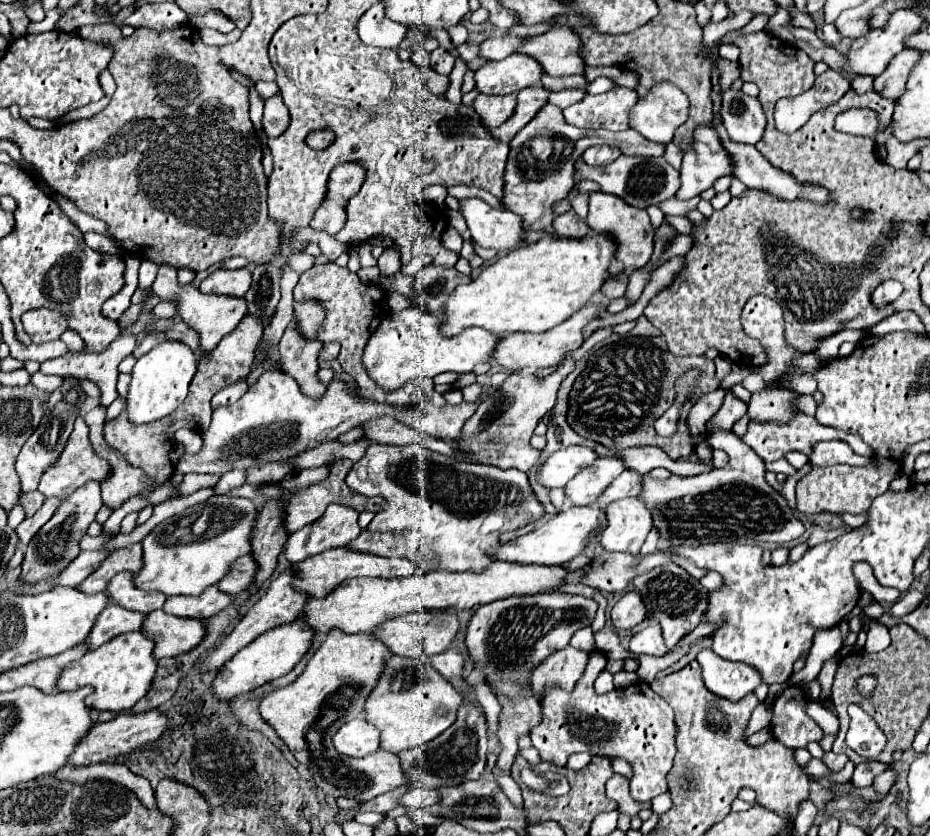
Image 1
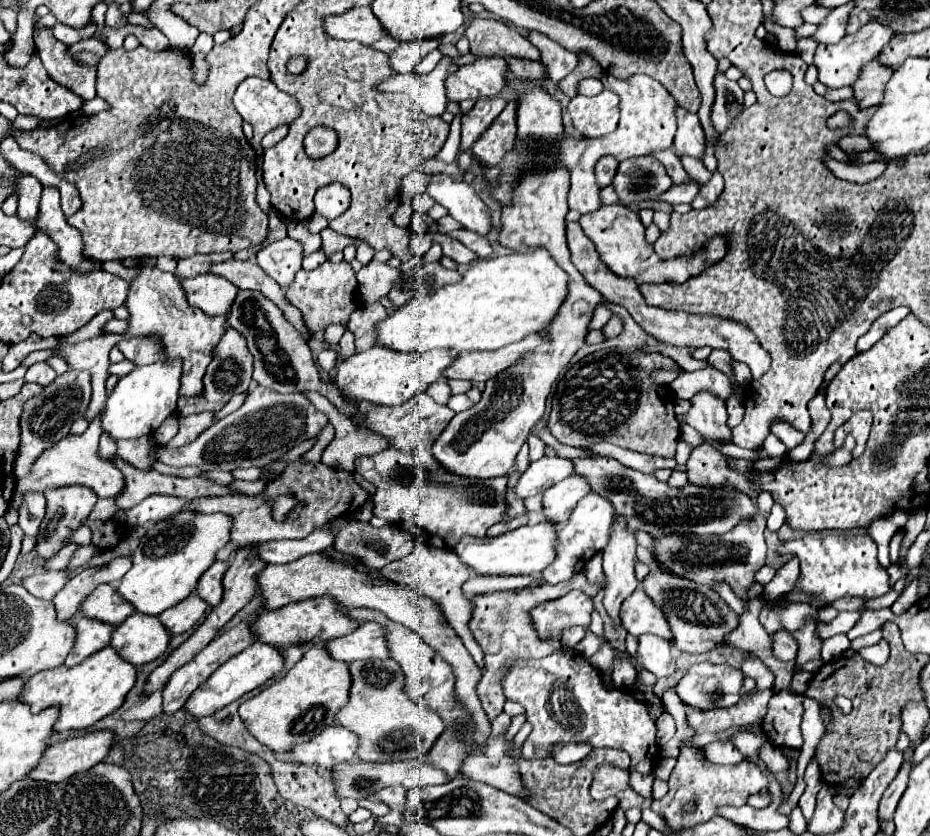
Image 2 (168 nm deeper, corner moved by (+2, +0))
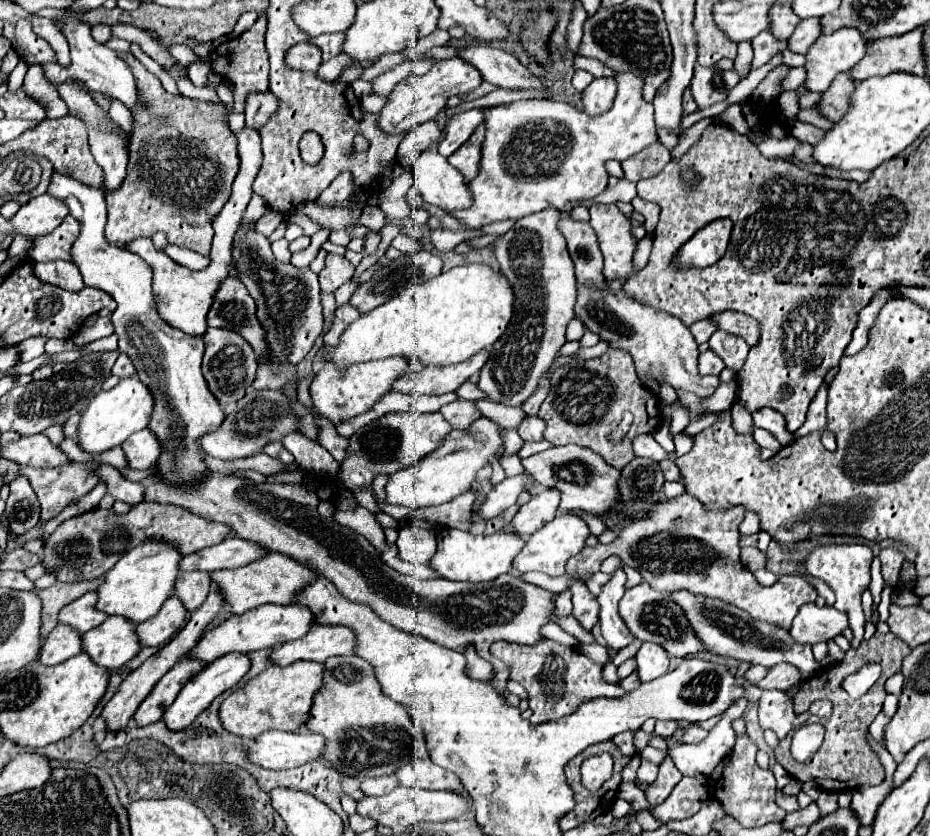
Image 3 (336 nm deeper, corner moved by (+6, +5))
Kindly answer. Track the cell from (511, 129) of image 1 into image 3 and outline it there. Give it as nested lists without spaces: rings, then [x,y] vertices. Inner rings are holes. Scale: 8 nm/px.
[[[481,123],[475,133],[449,157],[449,163],[459,169],[465,177],[465,183],[473,181],[479,173],[479,159],[481,159],[481,143],[485,137],[485,125]]]

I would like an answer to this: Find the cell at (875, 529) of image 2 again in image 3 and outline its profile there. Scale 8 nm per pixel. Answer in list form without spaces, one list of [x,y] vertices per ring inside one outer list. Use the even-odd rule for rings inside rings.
[[[874,557],[871,564],[871,582],[869,585],[869,590],[873,596],[873,604],[872,608],[875,609],[875,614],[872,616],[872,620],[874,625],[877,625],[879,622],[879,614],[878,614],[878,604],[881,601],[881,592],[883,590],[885,581],[881,574],[881,563],[878,557]]]

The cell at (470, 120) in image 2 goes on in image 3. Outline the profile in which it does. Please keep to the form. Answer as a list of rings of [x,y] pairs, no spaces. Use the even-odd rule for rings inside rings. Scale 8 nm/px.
[[[469,109],[459,111],[453,117],[447,117],[445,123],[445,139],[439,143],[439,153],[443,157],[449,157],[453,151],[457,151],[477,129],[477,125],[483,121],[481,109]]]

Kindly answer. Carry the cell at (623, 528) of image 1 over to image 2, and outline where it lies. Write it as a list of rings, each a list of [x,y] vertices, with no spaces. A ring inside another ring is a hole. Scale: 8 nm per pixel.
[[[619,516],[613,524],[613,532],[609,536],[607,546],[603,548],[603,572],[607,578],[603,604],[609,616],[615,618],[615,624],[619,624],[621,602],[639,584],[633,570],[635,548],[637,548],[637,536],[633,530],[625,526],[625,518]]]

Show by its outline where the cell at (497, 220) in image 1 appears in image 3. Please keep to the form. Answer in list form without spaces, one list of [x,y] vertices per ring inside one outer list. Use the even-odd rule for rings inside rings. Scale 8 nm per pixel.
[[[423,149],[419,153],[419,157],[413,163],[415,171],[413,171],[413,179],[415,179],[415,187],[419,189],[421,197],[431,203],[437,205],[441,209],[453,211],[453,209],[465,209],[471,205],[471,193],[467,189],[467,185],[463,183],[463,175],[457,173],[455,167],[449,165],[449,161],[445,157],[441,157],[437,153],[437,149]]]

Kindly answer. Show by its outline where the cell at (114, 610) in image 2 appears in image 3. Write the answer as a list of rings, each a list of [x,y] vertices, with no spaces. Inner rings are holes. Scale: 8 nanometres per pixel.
[[[95,591],[81,595],[79,599],[75,599],[73,603],[69,603],[67,607],[63,607],[59,611],[59,623],[69,625],[71,629],[75,629],[79,633],[85,633],[85,631],[101,625],[107,617],[105,617],[105,613],[99,613],[95,609],[95,603],[97,603]]]

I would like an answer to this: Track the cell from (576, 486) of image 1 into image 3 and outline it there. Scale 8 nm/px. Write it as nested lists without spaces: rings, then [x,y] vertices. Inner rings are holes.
[[[543,489],[539,495],[531,497],[529,503],[521,505],[513,521],[507,525],[507,531],[513,531],[521,537],[529,537],[555,517],[557,507],[559,507],[559,491]]]

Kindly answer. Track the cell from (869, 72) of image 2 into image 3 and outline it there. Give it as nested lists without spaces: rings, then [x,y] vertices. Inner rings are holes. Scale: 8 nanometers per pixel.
[[[839,73],[831,81],[829,89],[823,93],[821,101],[817,103],[819,113],[825,119],[837,123],[847,113],[847,109],[849,109],[849,97],[851,97],[853,91],[855,91],[855,83],[851,81],[851,77],[847,73]]]

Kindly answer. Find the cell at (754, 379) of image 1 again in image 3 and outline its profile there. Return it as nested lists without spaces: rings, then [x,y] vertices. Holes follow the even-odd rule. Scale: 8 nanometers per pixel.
[[[717,329],[711,339],[709,339],[709,345],[711,349],[725,361],[725,365],[729,369],[733,369],[735,373],[743,367],[745,359],[747,359],[747,353],[749,353],[749,347],[747,343],[737,337],[737,335],[729,335],[725,333],[723,329]]]

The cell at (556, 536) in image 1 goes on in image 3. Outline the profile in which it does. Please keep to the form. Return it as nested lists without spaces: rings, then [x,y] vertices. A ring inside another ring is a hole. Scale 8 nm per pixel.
[[[445,529],[437,535],[437,553],[429,567],[443,579],[449,581],[493,581],[495,577],[509,573],[515,555],[521,551],[525,541],[509,531],[493,535],[471,535],[459,529]]]

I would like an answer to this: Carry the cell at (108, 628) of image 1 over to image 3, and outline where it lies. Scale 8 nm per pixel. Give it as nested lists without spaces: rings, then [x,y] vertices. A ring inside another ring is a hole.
[[[57,625],[41,645],[39,663],[59,665],[77,653],[81,653],[81,633],[75,633],[67,625]]]

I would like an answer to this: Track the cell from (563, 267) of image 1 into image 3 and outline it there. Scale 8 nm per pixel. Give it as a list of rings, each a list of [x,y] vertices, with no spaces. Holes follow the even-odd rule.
[[[479,263],[463,265],[447,273],[441,273],[435,279],[411,285],[399,297],[393,297],[391,301],[379,305],[369,313],[363,313],[341,333],[339,345],[325,355],[325,361],[331,361],[339,371],[345,371],[349,365],[355,363],[367,363],[387,357],[405,357],[411,365],[419,363],[421,367],[429,365],[445,367],[467,361],[481,349],[489,349],[507,329],[511,315],[513,315],[513,289],[505,281],[505,277],[499,271],[489,269],[487,265]]]

